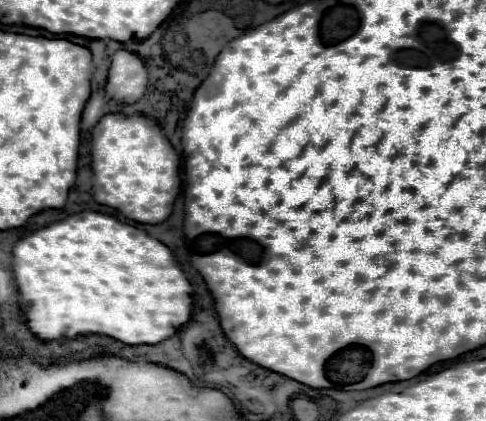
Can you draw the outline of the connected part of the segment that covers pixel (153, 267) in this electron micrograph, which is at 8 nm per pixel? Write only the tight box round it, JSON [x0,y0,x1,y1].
[14,211,192,345]

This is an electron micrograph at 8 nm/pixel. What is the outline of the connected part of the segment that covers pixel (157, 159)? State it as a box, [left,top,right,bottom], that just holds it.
[92,115,178,223]

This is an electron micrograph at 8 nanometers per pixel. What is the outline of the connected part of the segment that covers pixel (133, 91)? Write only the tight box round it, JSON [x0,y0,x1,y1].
[106,49,148,103]

